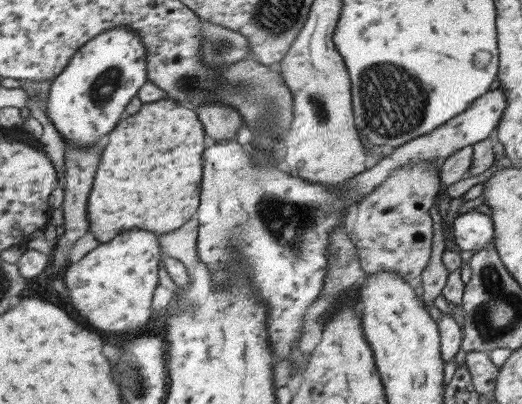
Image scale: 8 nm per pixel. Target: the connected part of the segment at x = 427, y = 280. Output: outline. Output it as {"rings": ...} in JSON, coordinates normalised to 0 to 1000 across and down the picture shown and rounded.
{"rings":[[[831,500],[820,520],[824,542],[831,550],[831,574],[828,574],[828,609],[824,609],[824,639],[803,678],[803,725],[810,748],[828,748],[835,733],[843,733],[851,713],[858,668],[847,656],[845,629],[851,611],[847,584],[847,540],[837,520],[837,502]]]}

